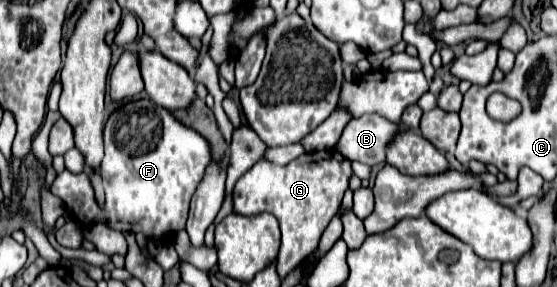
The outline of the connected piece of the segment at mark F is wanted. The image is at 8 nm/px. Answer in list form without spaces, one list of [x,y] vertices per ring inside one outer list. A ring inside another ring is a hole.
[[[149,98],[121,104],[109,116],[103,130],[103,138],[105,138],[105,156],[101,162],[101,174],[103,174],[103,186],[105,186],[105,206],[97,206],[91,180],[85,172],[73,174],[65,168],[53,180],[51,192],[63,200],[65,208],[69,208],[67,214],[83,226],[105,224],[107,228],[119,230],[119,232],[143,232],[149,238],[169,238],[177,230],[183,230],[189,214],[191,196],[201,184],[207,172],[207,166],[215,162],[211,156],[211,144],[197,130],[181,124],[169,110],[157,106]]]

